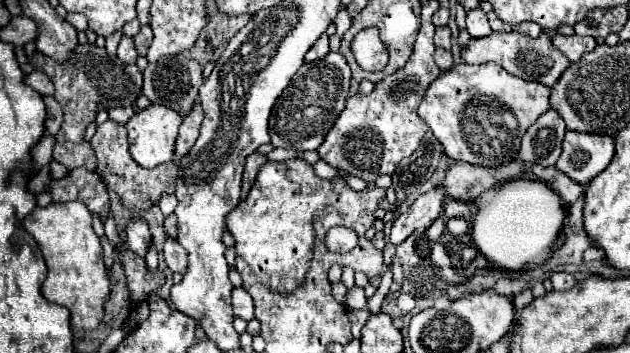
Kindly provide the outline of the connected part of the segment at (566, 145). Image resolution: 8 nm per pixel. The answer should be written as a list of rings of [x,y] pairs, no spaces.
[[[566,131],[562,143],[562,155],[556,169],[568,175],[572,181],[586,185],[600,171],[608,167],[614,155],[614,137],[610,135],[588,135]]]

